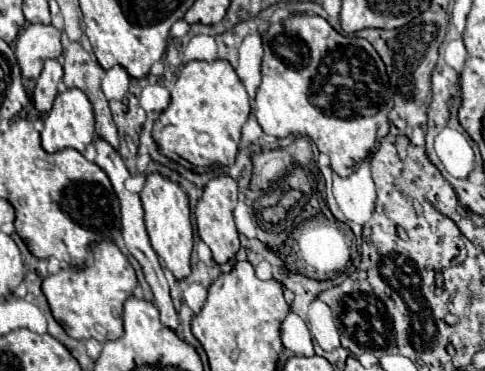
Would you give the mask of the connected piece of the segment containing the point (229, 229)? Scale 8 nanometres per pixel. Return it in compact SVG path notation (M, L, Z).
M218 176L210 180L210 184L204 188L204 196L196 206L198 234L212 250L212 258L216 264L226 264L240 250L240 240L238 240L236 226L234 226L234 218L232 218L232 210L236 202L238 202L238 184L230 176Z

